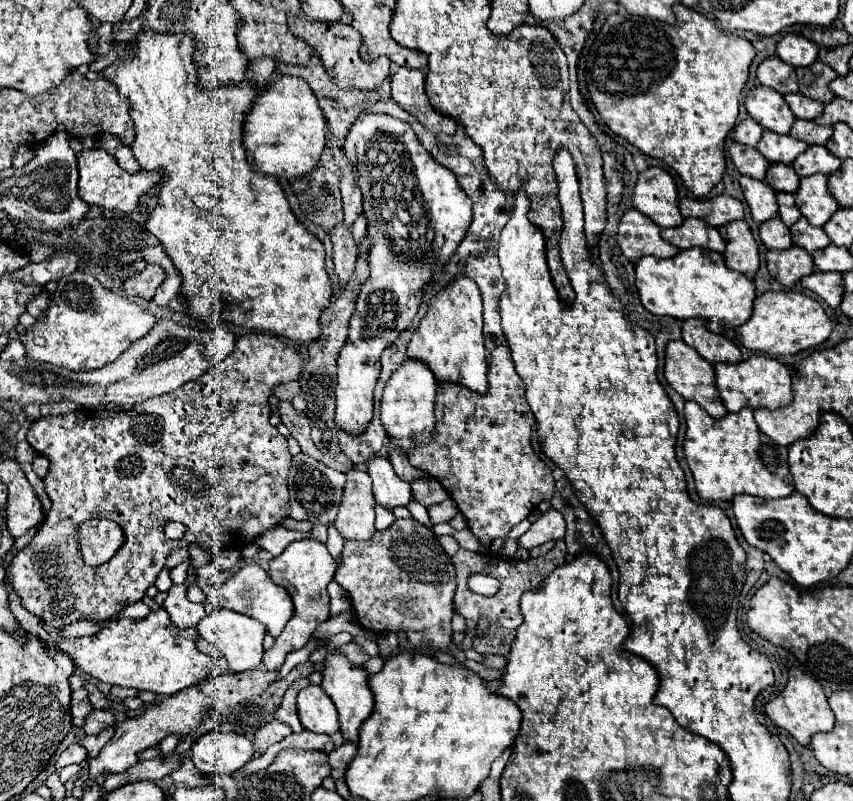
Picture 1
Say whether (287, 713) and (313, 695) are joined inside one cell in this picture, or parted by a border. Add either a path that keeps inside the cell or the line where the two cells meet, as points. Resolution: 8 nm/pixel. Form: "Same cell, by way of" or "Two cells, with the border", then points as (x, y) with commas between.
Two cells, with the border (304, 730), (297, 713), (296, 700), (299, 691), (302, 691), (310, 684)

